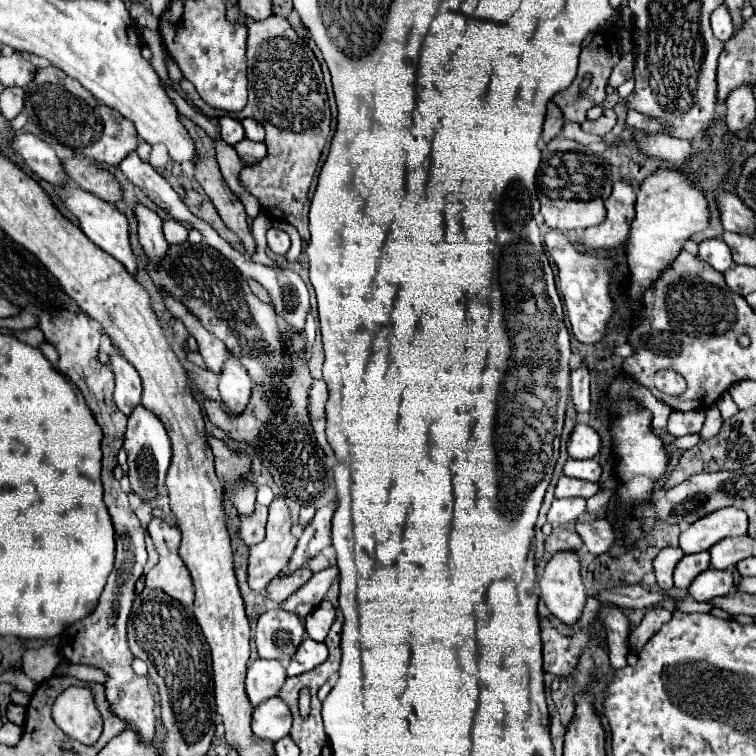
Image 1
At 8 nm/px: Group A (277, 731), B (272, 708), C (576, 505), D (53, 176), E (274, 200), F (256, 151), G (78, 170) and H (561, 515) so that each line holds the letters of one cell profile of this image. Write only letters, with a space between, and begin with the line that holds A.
A B
C H
D
E
F
G

